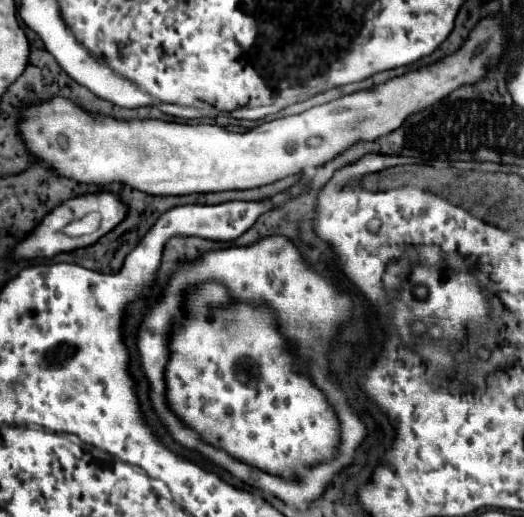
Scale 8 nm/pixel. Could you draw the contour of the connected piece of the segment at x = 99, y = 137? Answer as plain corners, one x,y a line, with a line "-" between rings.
491,17
483,19
461,45
459,51
447,55
427,67
417,71
409,71
401,77
389,79
383,85
377,85
367,91
357,91
335,101
329,101
319,107
311,107
299,115
279,117
267,121
259,127
243,129
235,125
219,127
219,125
185,125
185,123
169,123
157,119
145,121
117,121
111,117
99,117
83,111
69,99
51,99
37,107
29,107
23,113
23,139
27,149
45,161
49,167
59,171
63,177
73,177
83,183
107,185
113,181
127,183
139,191
147,191
151,195
189,195
189,193
211,193
211,191
229,191
229,189
251,189
273,183
287,175
295,175
305,167
323,165
333,159
339,151
347,149
355,141
375,141
381,135
395,131
411,113
431,107
433,103
445,99
451,91
461,85
469,85
479,81
487,73
489,63
497,63
507,37
501,29
501,19

